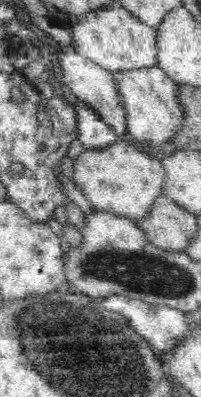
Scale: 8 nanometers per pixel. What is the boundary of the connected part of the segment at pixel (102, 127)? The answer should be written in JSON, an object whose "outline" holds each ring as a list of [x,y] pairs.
{"outline":[[[82,101],[75,105],[78,115],[78,138],[84,151],[103,151],[121,140],[111,131],[111,127],[98,118],[94,110],[90,110]]]}

